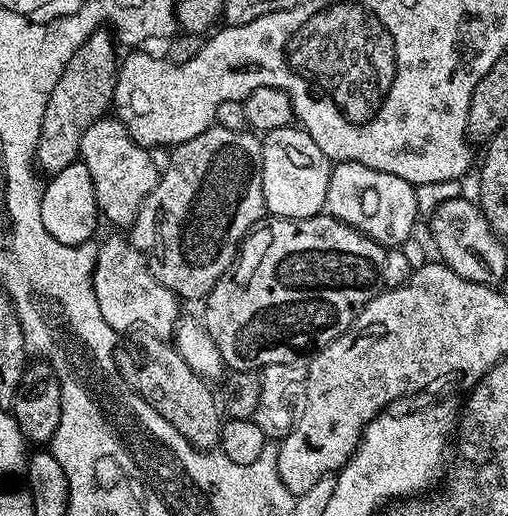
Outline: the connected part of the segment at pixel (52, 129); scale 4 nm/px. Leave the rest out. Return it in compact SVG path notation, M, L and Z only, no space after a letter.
M100 27L85 39L73 59L65 67L49 103L45 107L45 119L41 119L41 135L35 148L35 164L47 175L54 175L80 160L79 148L85 131L102 117L108 116L115 99L115 84L119 78L120 58L115 58L117 41L106 28Z

